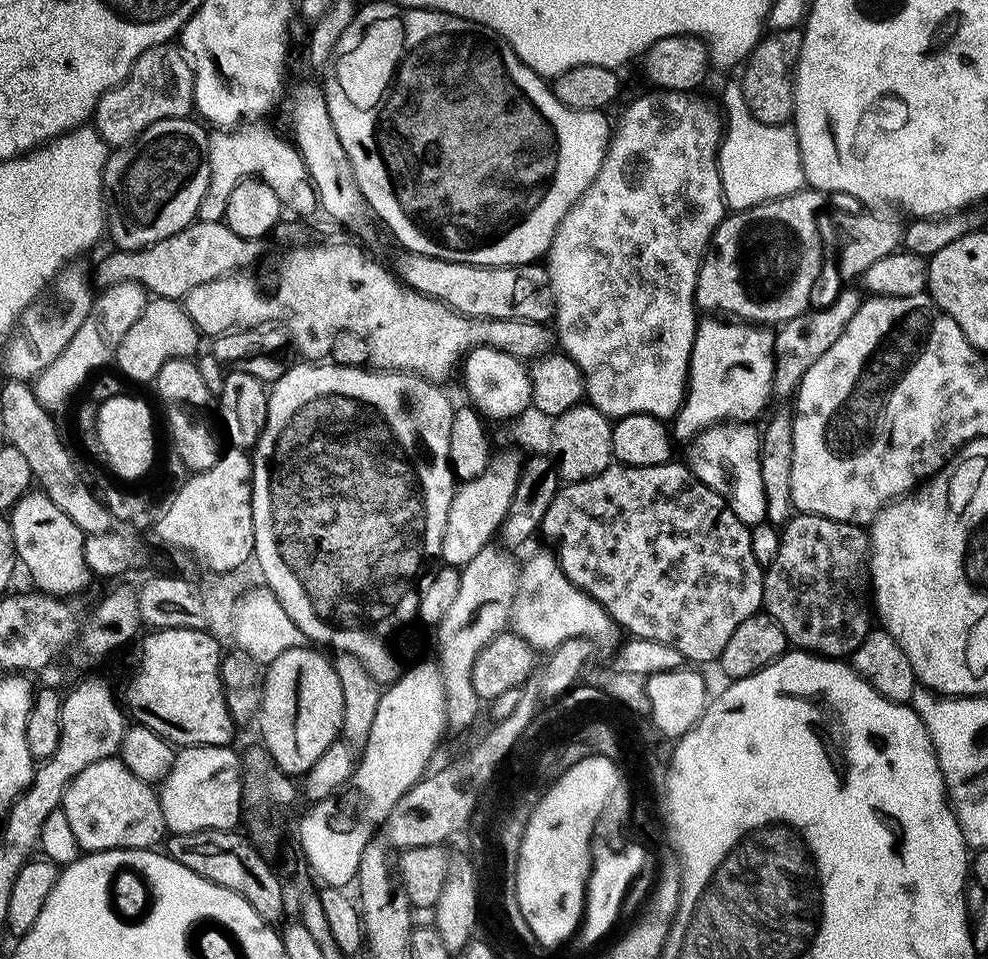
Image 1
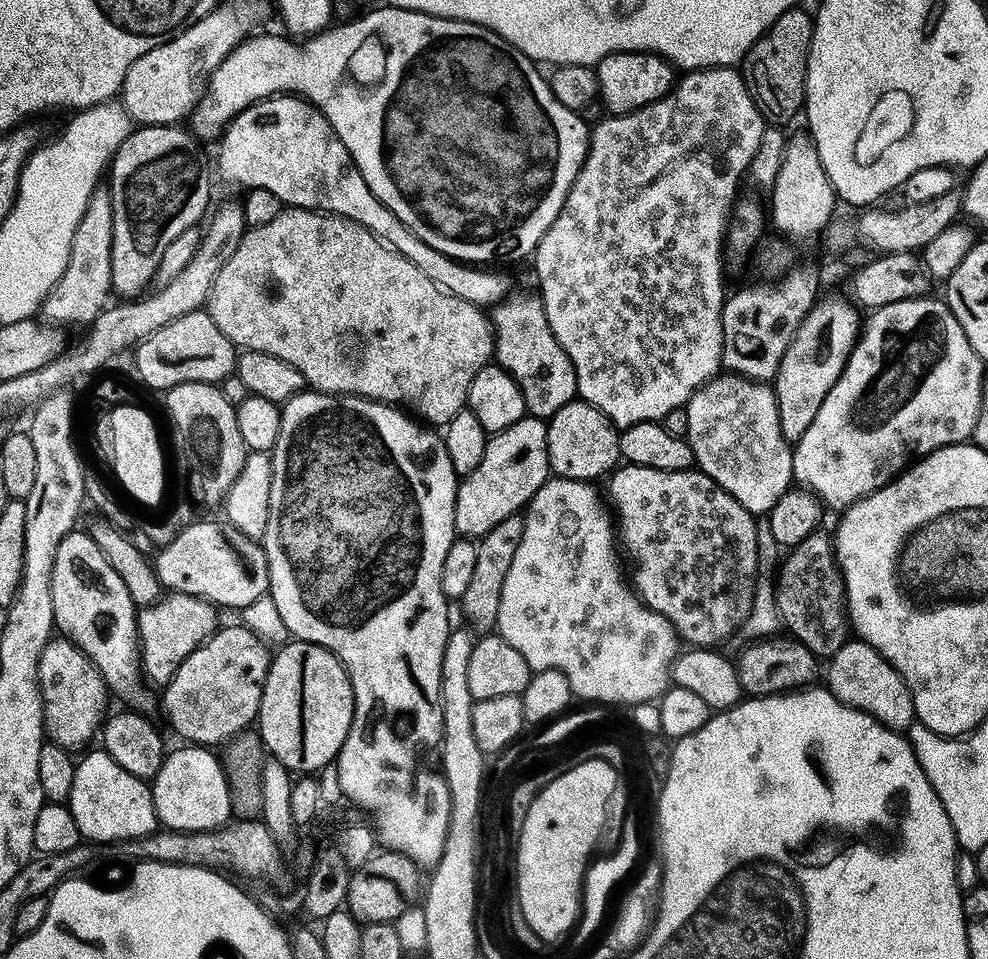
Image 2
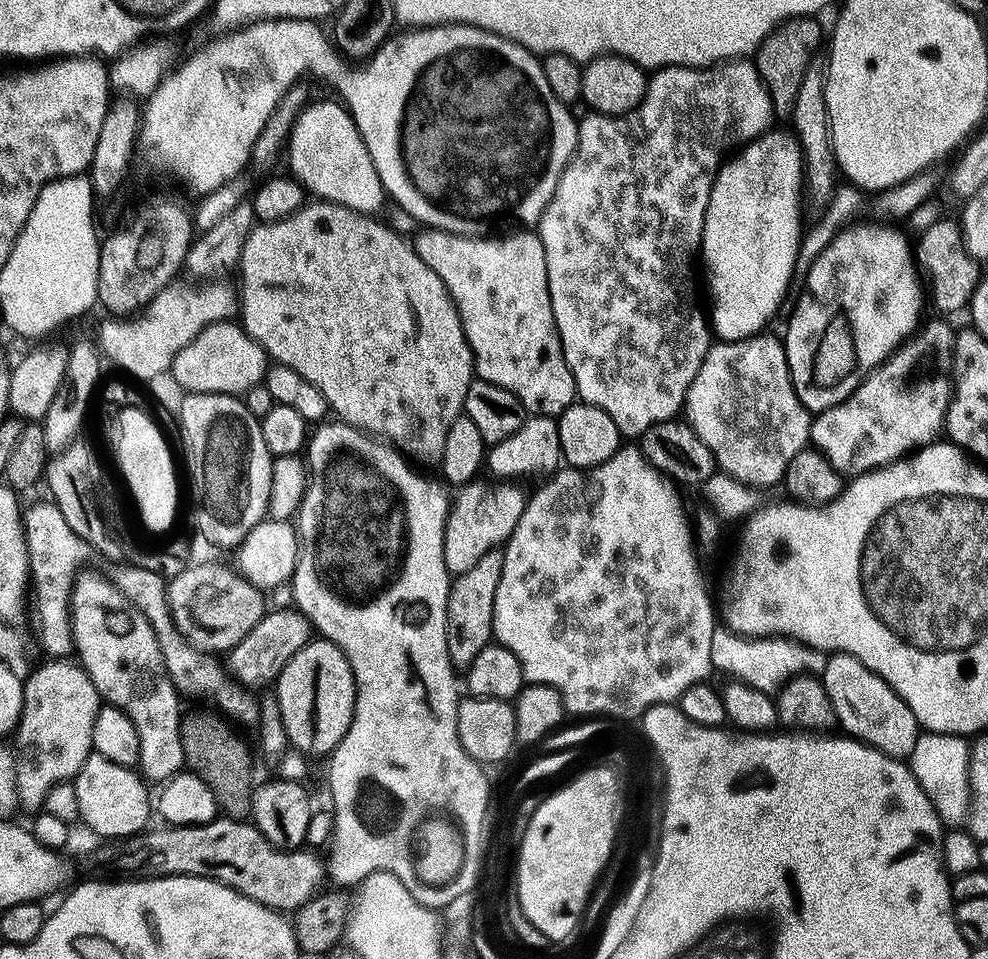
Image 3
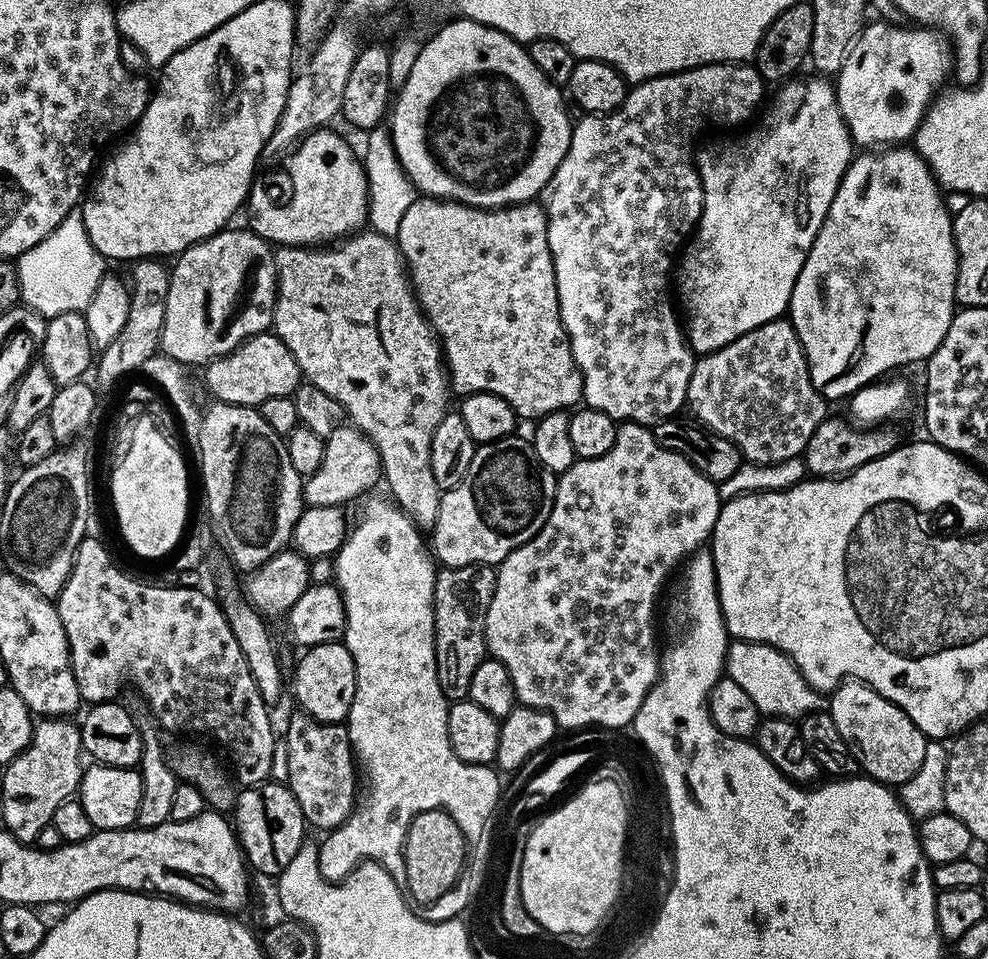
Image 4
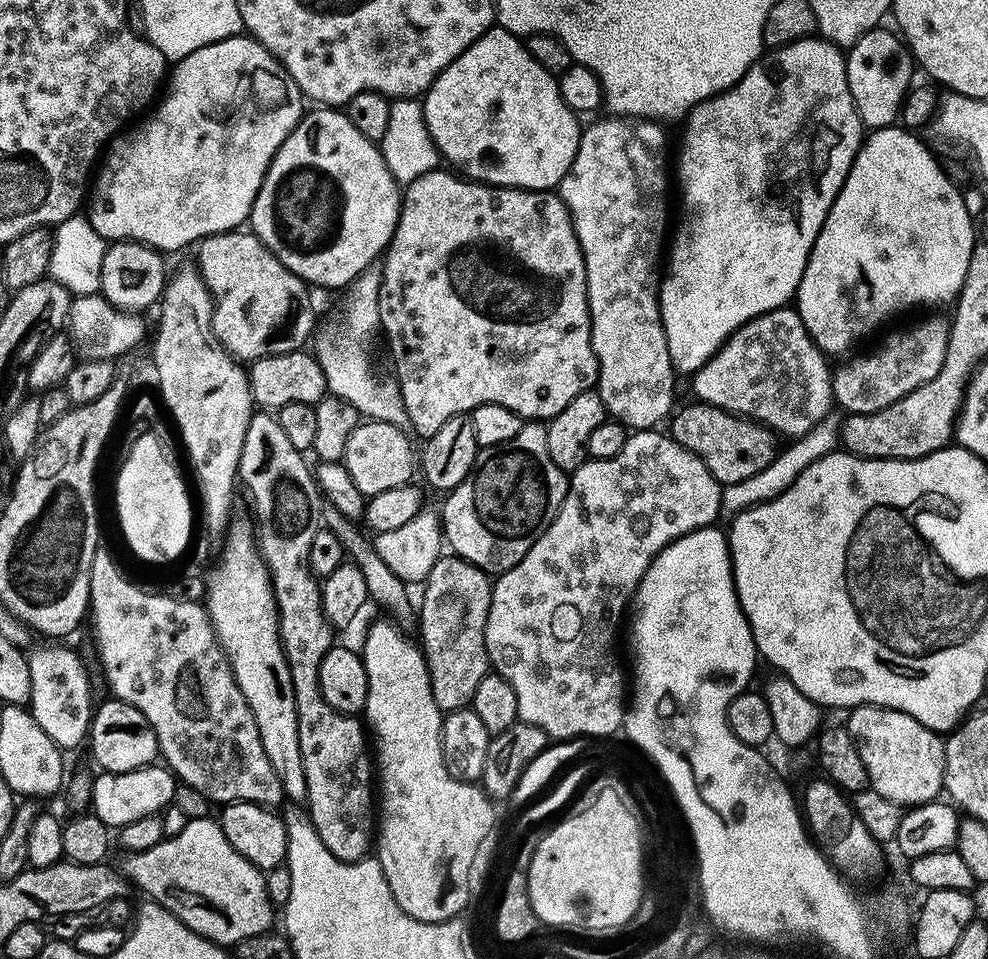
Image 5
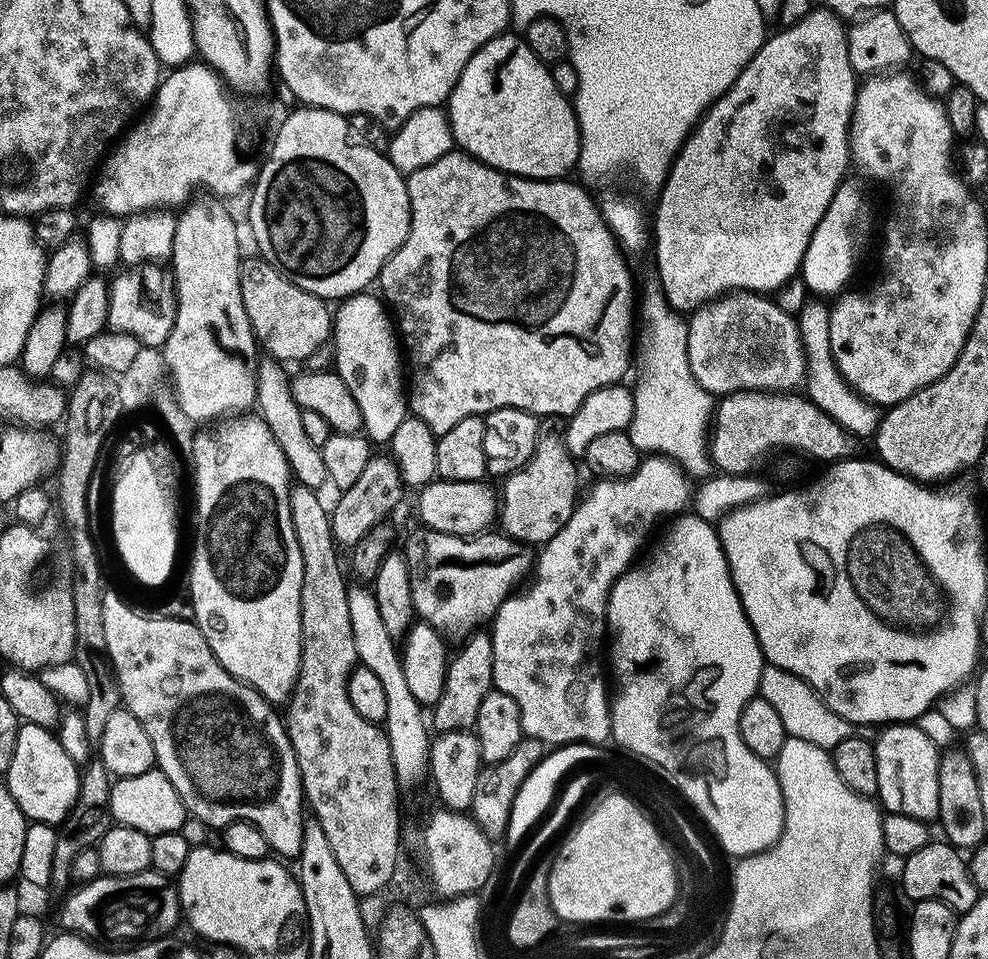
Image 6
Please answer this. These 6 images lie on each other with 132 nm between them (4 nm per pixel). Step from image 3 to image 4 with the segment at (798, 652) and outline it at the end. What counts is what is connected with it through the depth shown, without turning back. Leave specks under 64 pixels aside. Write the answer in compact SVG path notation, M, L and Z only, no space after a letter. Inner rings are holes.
M731 643L725 656L724 670L730 680L738 683L750 695L761 715L798 720L801 716L821 711L825 707L825 697L809 686L792 660L768 644Z

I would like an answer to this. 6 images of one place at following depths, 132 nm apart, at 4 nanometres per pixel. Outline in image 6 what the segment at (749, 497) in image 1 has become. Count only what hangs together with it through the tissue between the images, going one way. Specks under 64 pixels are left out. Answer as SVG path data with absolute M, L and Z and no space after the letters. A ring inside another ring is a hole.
M726 292L687 317L690 370L713 397L731 392L791 393L805 383L806 361L797 317L758 292Z

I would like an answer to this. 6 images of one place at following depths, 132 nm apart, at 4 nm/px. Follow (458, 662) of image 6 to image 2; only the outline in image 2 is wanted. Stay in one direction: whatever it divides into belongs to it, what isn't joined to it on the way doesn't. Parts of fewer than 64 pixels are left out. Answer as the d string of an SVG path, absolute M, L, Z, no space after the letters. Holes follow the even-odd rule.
M517 514L498 522L486 535L479 537L474 558L474 574L470 574L470 582L466 582L466 594L458 601L464 607L464 616L477 633L488 634L495 629L498 618L498 602L502 598L502 586L506 582L506 574L510 571L510 562L514 562L514 554L522 542L524 516Z

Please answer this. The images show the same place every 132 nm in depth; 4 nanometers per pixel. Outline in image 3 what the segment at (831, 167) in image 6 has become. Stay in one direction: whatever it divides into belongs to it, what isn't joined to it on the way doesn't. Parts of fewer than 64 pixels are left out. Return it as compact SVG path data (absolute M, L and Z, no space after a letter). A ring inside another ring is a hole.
M776 131L762 133L756 140L743 145L731 158L725 159L716 171L710 190L700 256L708 271L708 292L712 295L710 328L715 335L716 332L720 335L717 337L721 341L745 340L748 336L763 333L768 319L779 310L788 292L788 284L793 283L792 271L802 235L800 198L802 202L805 195L804 151L791 131Z

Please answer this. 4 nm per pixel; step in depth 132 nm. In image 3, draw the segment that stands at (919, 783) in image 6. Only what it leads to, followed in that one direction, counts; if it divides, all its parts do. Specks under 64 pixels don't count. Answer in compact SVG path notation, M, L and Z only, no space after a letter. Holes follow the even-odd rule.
M833 652L827 657L822 679L826 686L826 694L830 694L830 706L834 706L837 725L853 740L861 740L871 748L876 748L884 756L895 756L897 758L911 757L914 746L922 734L920 724L916 721L914 710L906 706L903 698L895 692L888 683L874 670L870 670L858 658L854 658L845 652Z

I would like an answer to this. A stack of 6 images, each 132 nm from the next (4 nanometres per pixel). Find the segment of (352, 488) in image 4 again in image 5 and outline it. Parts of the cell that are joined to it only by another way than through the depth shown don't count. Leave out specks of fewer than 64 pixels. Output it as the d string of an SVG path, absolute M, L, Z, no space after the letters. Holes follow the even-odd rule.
M371 420L357 424L350 434L344 451L343 466L353 479L355 486L365 498L377 496L382 490L405 487L414 472L414 448L408 441L409 433L396 425Z

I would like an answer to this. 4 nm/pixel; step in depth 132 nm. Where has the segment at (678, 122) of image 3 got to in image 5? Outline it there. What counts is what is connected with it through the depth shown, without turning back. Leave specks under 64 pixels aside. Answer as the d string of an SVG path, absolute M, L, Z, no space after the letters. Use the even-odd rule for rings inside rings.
M609 115L608 120L596 120L592 125L585 127L580 134L580 141L578 142L578 154L574 158L574 162L570 166L570 170L562 178L562 182L558 186L558 194L562 198L562 202L568 207L568 213L572 219L572 225L576 231L576 237L580 243L580 249L584 255L584 265L586 266L586 294L588 295L588 313L592 319L592 345L594 346L594 354L596 355L596 361L598 362L598 370L600 373L596 375L596 387L595 391L600 393L602 402L604 403L605 413L611 419L619 420L625 428L629 430L652 430L657 427L656 424L659 420L667 421L669 419L670 413L673 411L674 403L672 404L672 399L675 398L676 392L676 379L678 379L678 373L675 368L673 368L670 362L670 350L666 346L666 334L664 333L664 327L662 326L662 318L660 317L660 281L662 279L662 256L660 260L660 251L665 251L666 248L666 236L664 240L664 231L668 228L668 180L670 184L670 156L667 156L668 152L668 136L664 133L665 125L663 123L657 122L655 120L649 120L647 118L625 118L623 116Z

